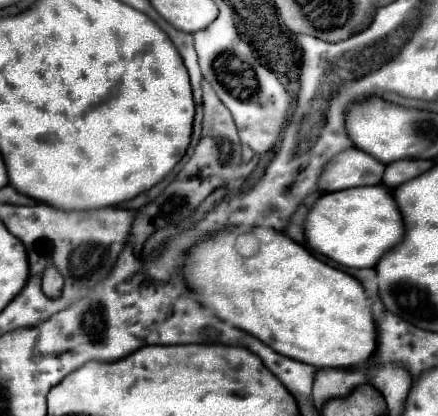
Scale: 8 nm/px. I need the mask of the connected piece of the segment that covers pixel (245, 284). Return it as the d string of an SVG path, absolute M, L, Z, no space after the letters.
M261 227L223 229L189 249L183 275L203 307L213 311L221 321L251 333L289 359L297 359L317 369L351 369L367 363L377 351L377 327L363 285L345 271L319 261L285 233Z

